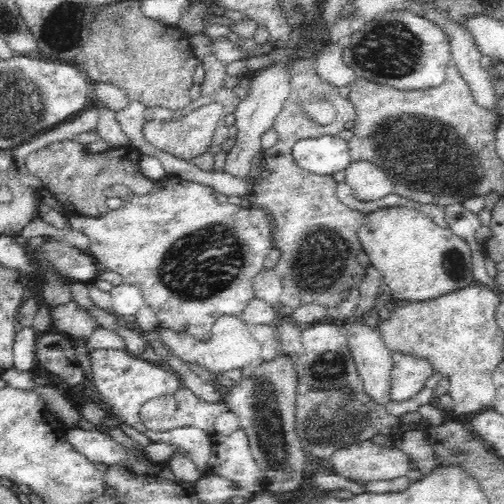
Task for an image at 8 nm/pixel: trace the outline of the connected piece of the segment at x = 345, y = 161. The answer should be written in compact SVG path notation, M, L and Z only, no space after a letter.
M338 136L300 140L294 146L294 160L304 170L320 176L334 176L352 164L350 144Z

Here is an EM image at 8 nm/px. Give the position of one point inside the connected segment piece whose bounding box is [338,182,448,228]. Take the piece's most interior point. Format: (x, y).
(345, 193)

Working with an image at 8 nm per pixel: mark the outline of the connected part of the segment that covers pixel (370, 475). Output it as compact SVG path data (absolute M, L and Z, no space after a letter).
M370 440L336 450L330 458L332 472L354 482L388 480L406 476L412 470L412 460L396 446L378 446Z

